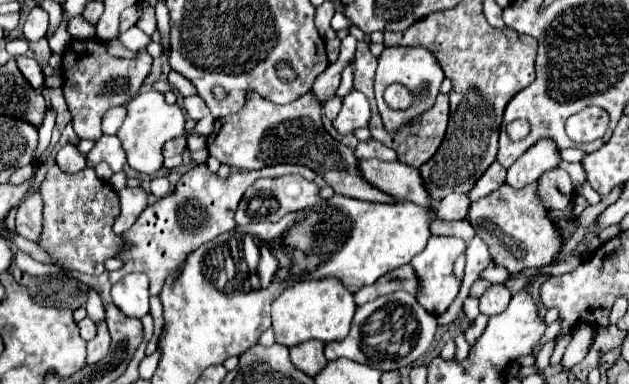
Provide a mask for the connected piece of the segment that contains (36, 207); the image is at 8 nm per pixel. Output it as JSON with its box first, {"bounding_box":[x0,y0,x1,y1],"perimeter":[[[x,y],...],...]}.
{"bounding_box":[16,193,42,241],"perimeter":[[[32,193],[28,195],[20,207],[18,207],[18,215],[16,215],[16,233],[38,241],[40,233],[42,233],[42,199],[40,193]]]}

